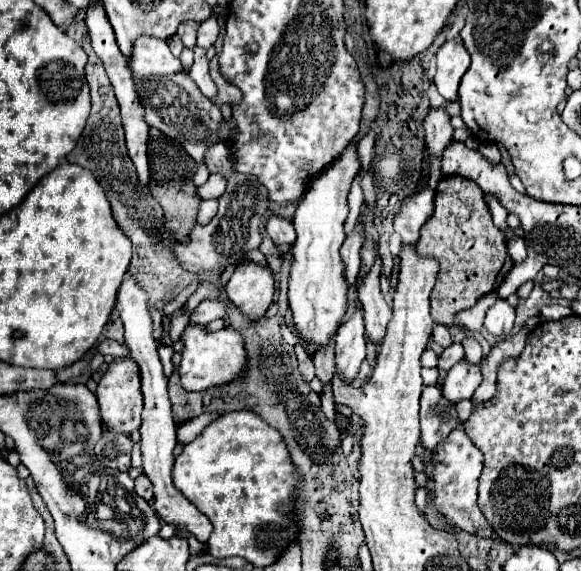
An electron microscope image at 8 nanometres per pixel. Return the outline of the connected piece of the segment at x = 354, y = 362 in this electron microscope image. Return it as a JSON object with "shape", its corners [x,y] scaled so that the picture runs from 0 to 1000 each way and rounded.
{"shape":[[[616,496],[609,499],[613,541],[609,552],[585,569],[578,583],[578,646],[596,667],[609,667],[620,646],[620,636],[630,625],[630,594],[627,594],[627,541],[616,531]]]}

